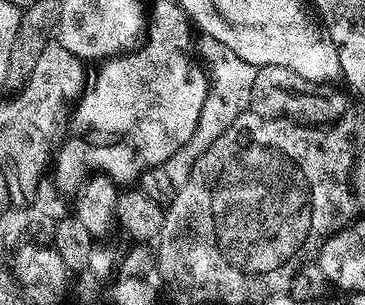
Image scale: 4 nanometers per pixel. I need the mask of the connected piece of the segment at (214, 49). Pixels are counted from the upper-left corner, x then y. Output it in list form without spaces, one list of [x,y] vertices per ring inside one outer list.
[[[200,35],[199,46],[197,48],[201,58],[205,61],[206,73],[209,75],[206,98],[200,110],[199,118],[196,122],[195,130],[192,131],[191,138],[187,140],[174,154],[168,158],[161,167],[170,176],[170,181],[181,187],[187,182],[187,177],[191,174],[191,168],[199,159],[203,150],[219,138],[239,114],[249,108],[251,98],[252,83],[255,82],[257,68],[253,63],[246,62],[235,52],[228,49],[223,42],[210,36]]]

